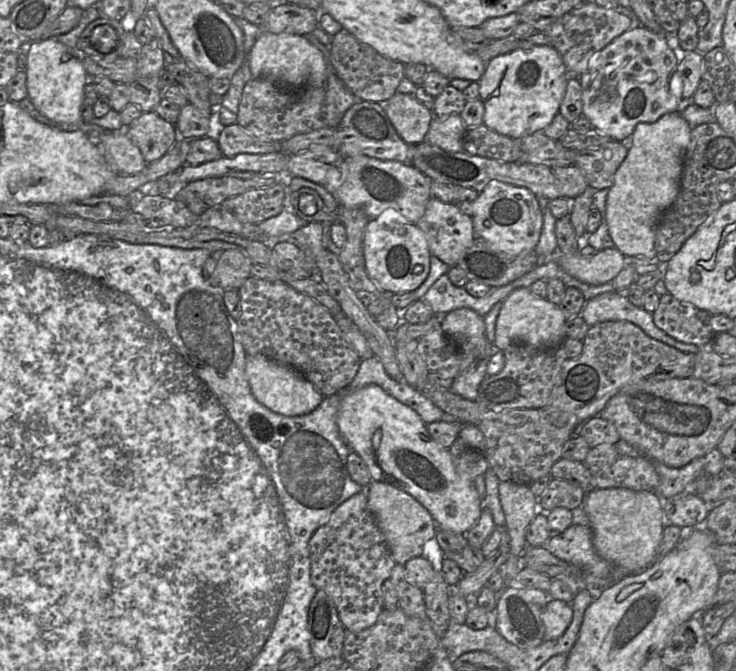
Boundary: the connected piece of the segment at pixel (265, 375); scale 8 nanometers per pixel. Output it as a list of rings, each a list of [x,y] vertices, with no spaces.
[[[260,355],[246,356],[246,375],[253,396],[271,411],[287,417],[308,414],[316,409],[324,396],[297,370]]]

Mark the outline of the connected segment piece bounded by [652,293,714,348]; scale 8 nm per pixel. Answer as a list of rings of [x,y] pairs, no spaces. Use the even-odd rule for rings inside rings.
[[[667,293],[660,296],[652,316],[655,325],[672,338],[699,348],[707,347],[714,333],[708,324],[698,319],[696,310],[693,304]]]

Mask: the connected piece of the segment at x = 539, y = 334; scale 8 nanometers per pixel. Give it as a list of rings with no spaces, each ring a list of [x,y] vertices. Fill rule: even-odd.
[[[529,288],[513,290],[503,301],[499,311],[493,346],[501,351],[513,343],[523,343],[540,349],[554,349],[563,344],[566,319],[558,305],[533,294]]]

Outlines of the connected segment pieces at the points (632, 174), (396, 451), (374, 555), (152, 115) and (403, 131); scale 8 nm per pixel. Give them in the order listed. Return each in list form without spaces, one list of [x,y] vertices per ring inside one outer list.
[[[676,111],[662,115],[653,123],[638,123],[631,137],[620,141],[628,152],[615,173],[613,185],[608,189],[605,217],[615,247],[624,256],[656,258],[656,227],[663,212],[673,203],[679,193],[683,162],[690,143],[691,130],[688,122]]]
[[[370,384],[343,394],[337,424],[349,448],[366,464],[371,480],[394,485],[415,498],[431,514],[436,525],[444,530],[464,533],[478,521],[483,509],[474,482],[466,481],[457,472],[449,449],[432,438],[418,413],[385,392],[377,384]]]
[[[366,489],[340,504],[329,520],[310,538],[310,574],[317,590],[324,591],[333,601],[345,631],[357,633],[375,624],[382,612],[384,600],[382,583],[390,578],[395,565],[391,553],[367,506]]]
[[[155,111],[143,112],[124,129],[147,164],[161,159],[177,141],[176,125],[164,120]]]
[[[398,92],[381,104],[396,133],[404,142],[409,145],[425,142],[433,117],[432,110],[428,110],[413,94]]]

